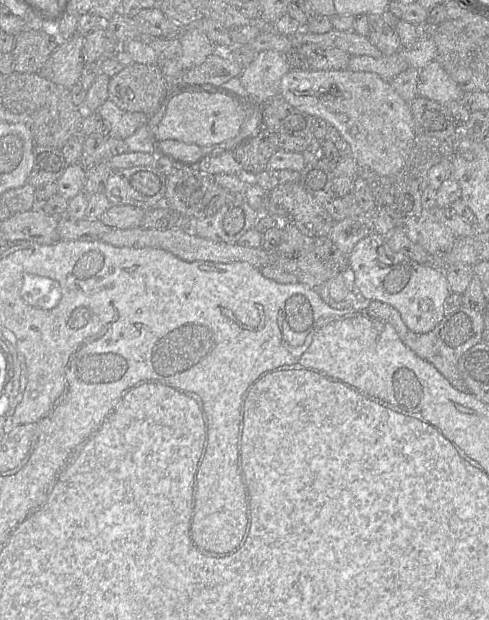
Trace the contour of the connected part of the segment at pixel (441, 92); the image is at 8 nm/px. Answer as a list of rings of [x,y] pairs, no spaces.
[[[437,60],[419,70],[418,96],[448,104],[453,100],[460,100],[463,93]]]

